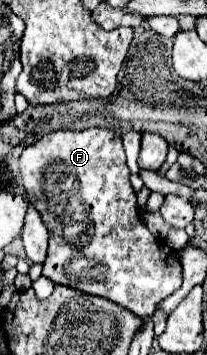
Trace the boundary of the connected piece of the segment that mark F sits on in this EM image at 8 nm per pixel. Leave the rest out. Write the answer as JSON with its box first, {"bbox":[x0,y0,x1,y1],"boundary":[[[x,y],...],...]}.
{"bbox":[20,127,182,317],"boundary":[[[102,127],[52,131],[24,149],[20,173],[28,201],[40,211],[50,233],[44,277],[110,299],[138,317],[152,315],[156,305],[182,285],[176,251],[158,245],[140,221],[118,133]]]}

